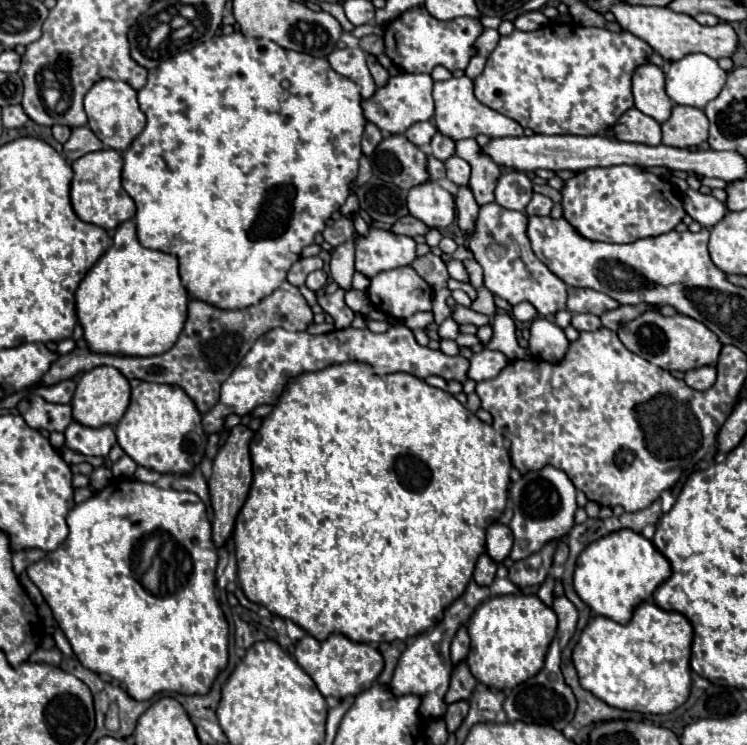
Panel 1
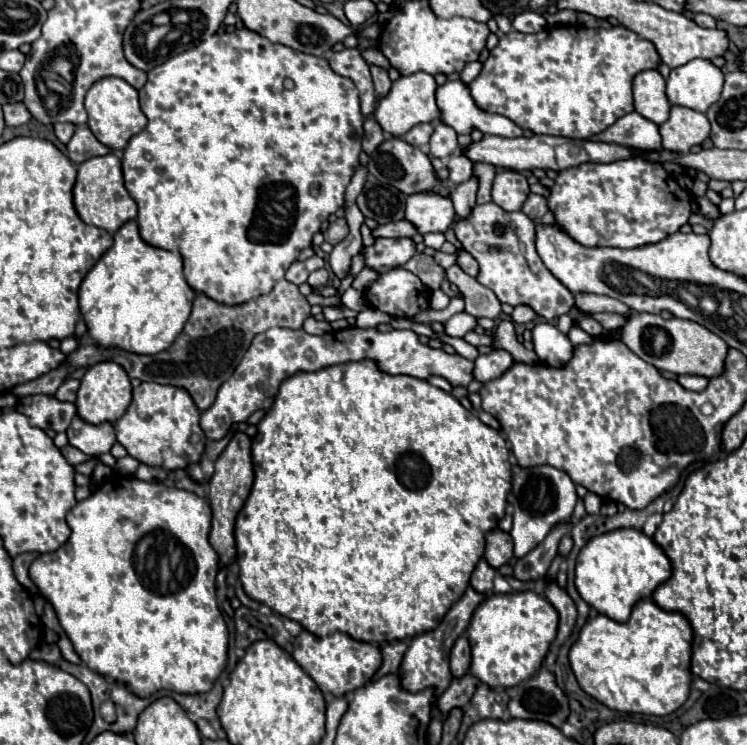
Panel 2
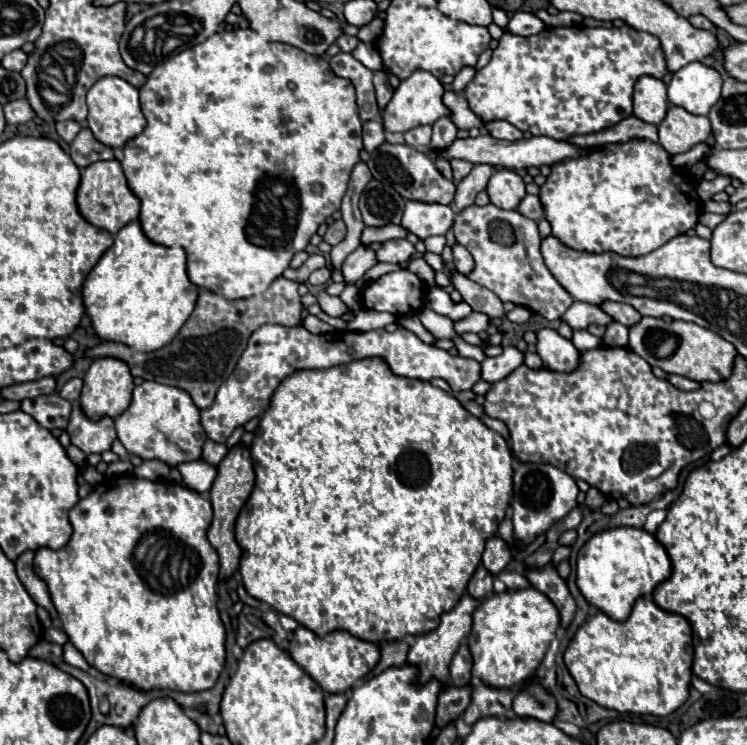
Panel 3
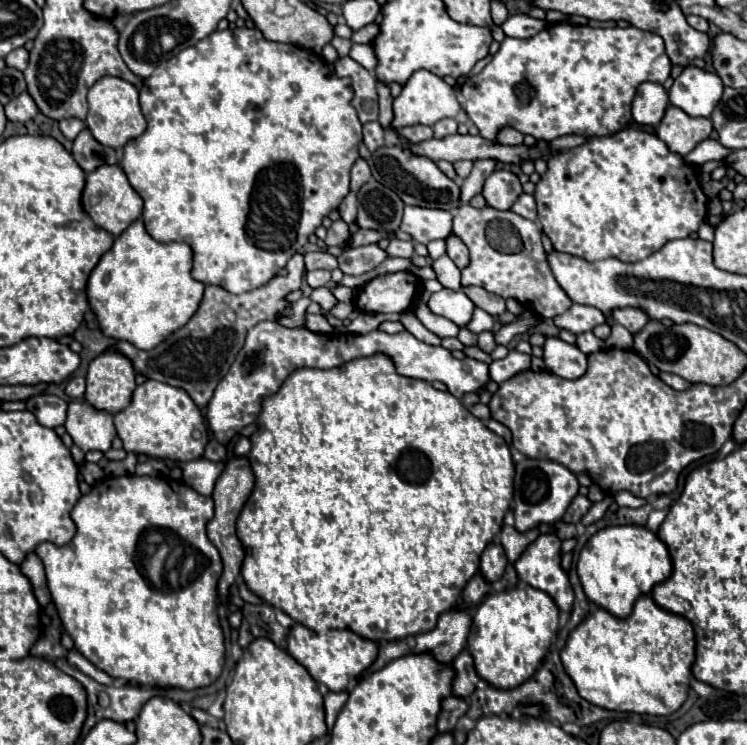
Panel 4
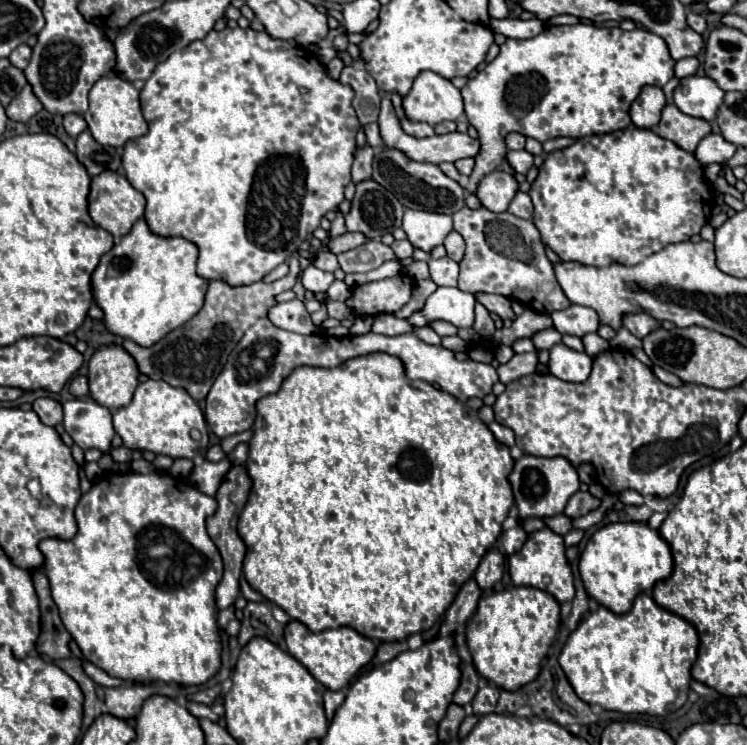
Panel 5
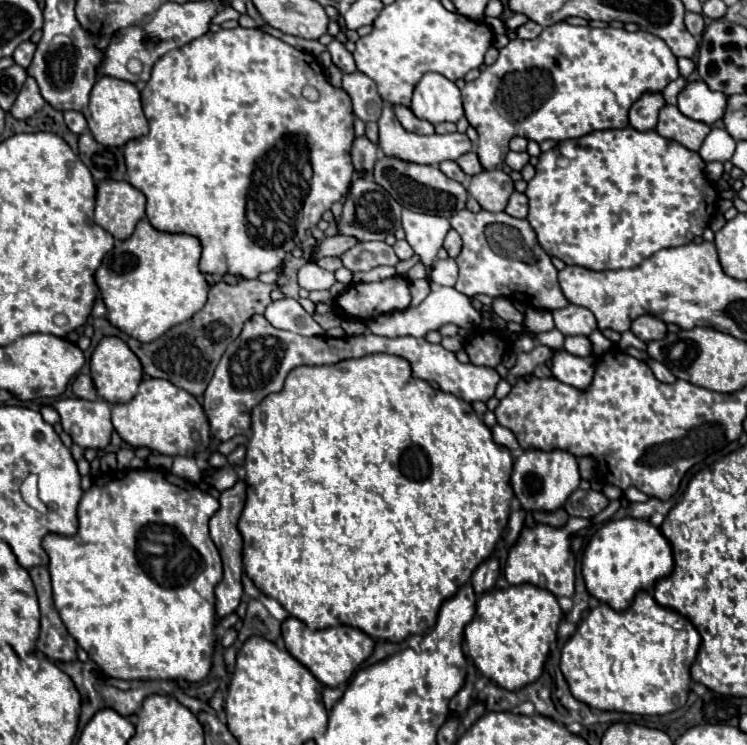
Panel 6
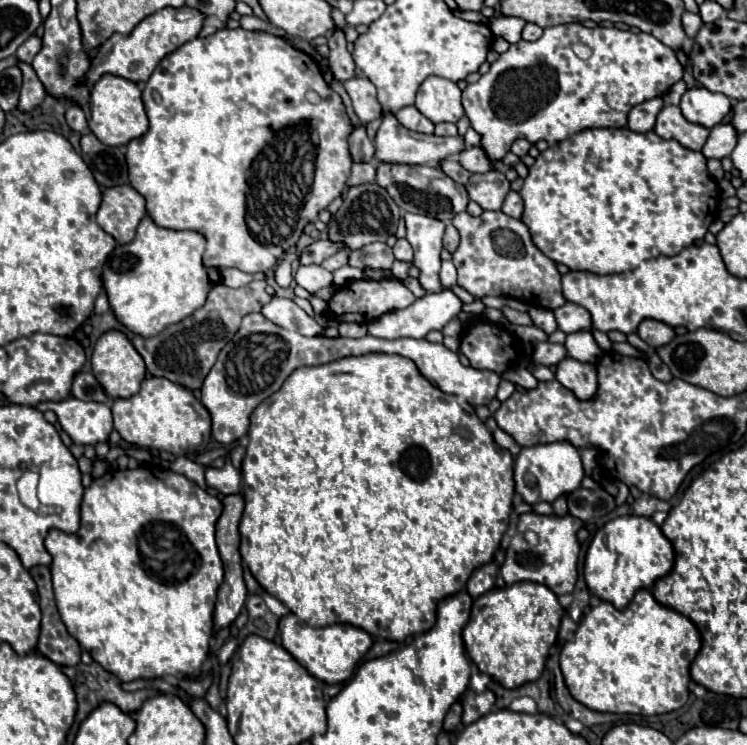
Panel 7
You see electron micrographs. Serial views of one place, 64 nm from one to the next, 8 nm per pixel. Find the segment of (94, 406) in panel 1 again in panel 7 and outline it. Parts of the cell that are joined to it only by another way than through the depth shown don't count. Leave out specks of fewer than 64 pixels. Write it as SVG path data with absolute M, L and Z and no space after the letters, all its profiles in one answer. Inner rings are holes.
M108 330L98 338L94 346L92 372L110 398L130 398L140 390L140 384L146 378L146 364L124 332Z

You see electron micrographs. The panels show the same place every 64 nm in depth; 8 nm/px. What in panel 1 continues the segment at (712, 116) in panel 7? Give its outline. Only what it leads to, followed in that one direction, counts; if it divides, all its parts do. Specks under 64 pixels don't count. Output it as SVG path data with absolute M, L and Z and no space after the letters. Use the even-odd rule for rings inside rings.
M688 54L666 72L666 94L672 102L704 110L726 82L726 72L704 54Z

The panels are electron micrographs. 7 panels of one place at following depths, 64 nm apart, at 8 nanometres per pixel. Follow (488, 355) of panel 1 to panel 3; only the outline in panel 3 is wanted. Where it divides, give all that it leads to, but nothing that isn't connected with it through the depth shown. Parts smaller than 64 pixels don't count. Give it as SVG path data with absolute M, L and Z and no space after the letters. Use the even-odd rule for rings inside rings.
M506 346L500 356L486 358L482 362L482 380L492 382L492 384L500 382L522 364L524 364L524 354L518 352L518 348L514 346Z

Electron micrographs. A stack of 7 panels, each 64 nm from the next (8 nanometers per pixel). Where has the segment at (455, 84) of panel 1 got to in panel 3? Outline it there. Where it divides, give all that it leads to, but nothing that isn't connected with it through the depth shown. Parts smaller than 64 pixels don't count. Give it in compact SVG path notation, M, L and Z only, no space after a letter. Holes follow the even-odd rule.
M446 92L444 94L444 104L450 108L450 118L452 118L452 122L458 126L458 128L472 128L472 126L476 126L476 128L484 128L484 124L478 120L478 116L474 116L472 114L472 110L468 108L468 104L466 104L466 100L464 98L460 98L458 94L454 94L454 92ZM496 120L496 122L488 122L488 134L492 134L498 140L522 140L522 132L518 128L514 128L512 124L504 122L504 120Z

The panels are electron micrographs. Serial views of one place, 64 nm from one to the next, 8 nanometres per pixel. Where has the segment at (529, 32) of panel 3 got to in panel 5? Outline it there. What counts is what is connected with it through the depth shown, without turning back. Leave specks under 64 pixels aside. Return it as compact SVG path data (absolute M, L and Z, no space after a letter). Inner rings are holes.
M492 18L490 28L498 34L504 34L506 38L526 40L526 38L532 38L532 36L540 34L544 30L544 24L536 18L532 18L532 20L518 20L518 18L514 18L514 20L510 20L510 18L496 20L496 18Z

